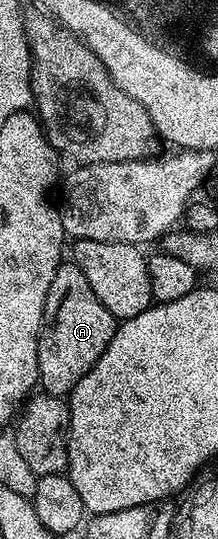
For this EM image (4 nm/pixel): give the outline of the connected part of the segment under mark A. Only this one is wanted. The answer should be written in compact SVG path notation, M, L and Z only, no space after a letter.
M63 262L51 278L43 322L37 343L37 378L40 387L52 396L68 397L74 386L99 362L103 350L117 333L118 319L95 298L83 270L72 262Z

